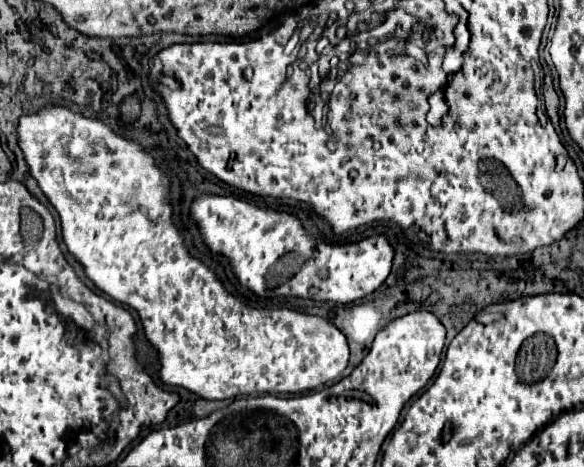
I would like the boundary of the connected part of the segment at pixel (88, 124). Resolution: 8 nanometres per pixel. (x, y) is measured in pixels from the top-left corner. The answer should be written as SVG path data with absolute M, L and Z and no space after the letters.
M45 105L43 109L39 109L33 115L23 115L19 117L19 125L17 125L17 143L23 151L23 157L29 165L29 173L31 177L39 183L39 189L45 193L45 197L49 199L49 203L55 207L55 211L61 217L61 231L63 231L63 241L69 249L69 253L83 265L85 275L105 293L109 293L109 297L113 297L115 301L127 303L129 307L133 307L139 313L141 325L143 325L143 333L147 343L153 347L155 353L159 353L159 377L165 385L171 387L185 387L191 393L199 395L201 399L235 399L235 397L243 397L243 395L257 395L257 393L283 393L283 395L297 395L297 393L305 393L305 391L313 391L319 385L325 385L329 381L339 379L339 375L345 371L347 361L349 361L349 347L347 347L347 339L345 335L329 321L325 321L323 317L317 315L307 315L307 313L299 313L293 309L285 307L251 307L242 298L231 295L223 283L219 281L217 273L207 267L203 261L199 261L197 257L193 257L185 245L185 239L181 235L181 231L173 225L173 205L171 205L171 179L165 171L161 171L155 163L155 159L151 157L151 153L135 139L125 139L121 137L117 131L113 131L107 123L99 121L99 119L91 119L91 117L83 117L75 111L71 111L69 107L61 107L61 105Z

